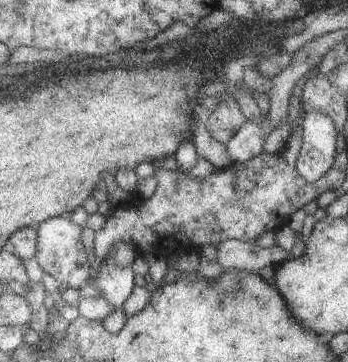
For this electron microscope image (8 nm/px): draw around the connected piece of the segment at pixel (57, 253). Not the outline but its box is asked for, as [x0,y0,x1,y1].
[33,216,90,290]

